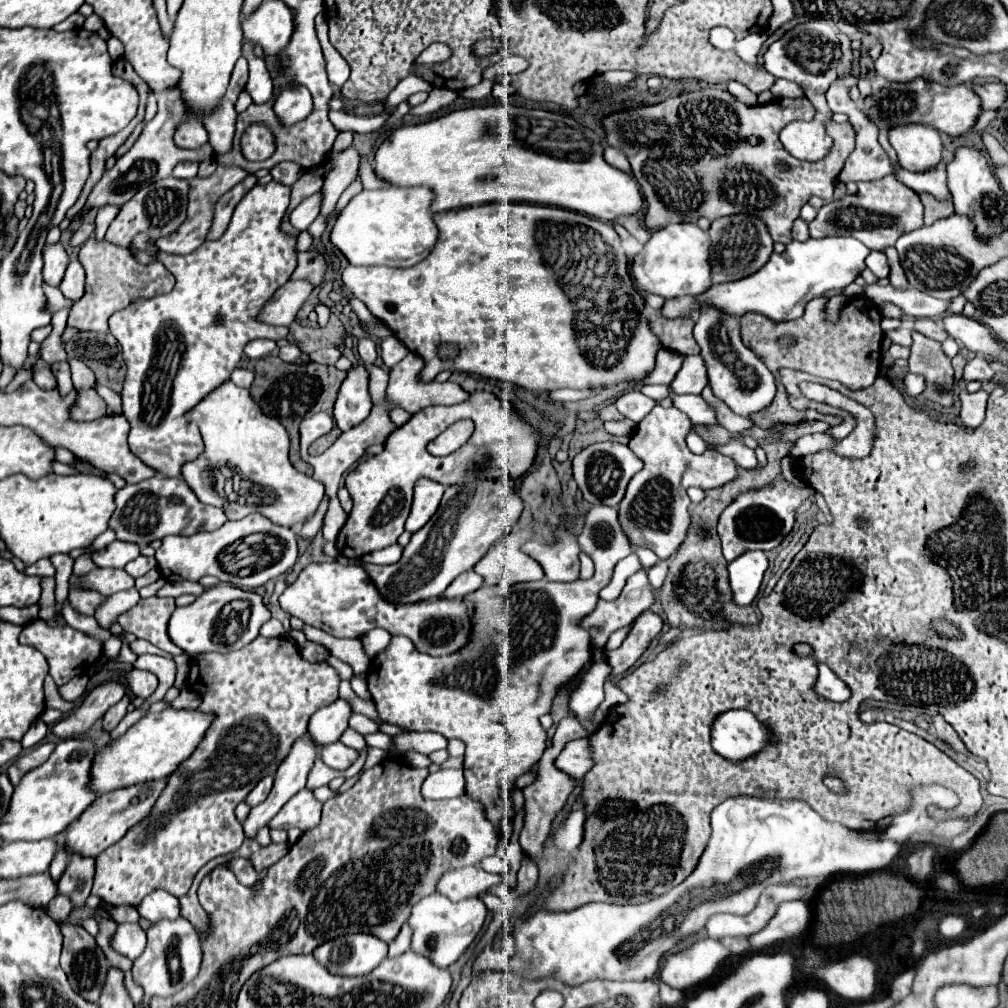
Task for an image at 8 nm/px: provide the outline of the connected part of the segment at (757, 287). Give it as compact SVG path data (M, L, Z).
M835 236L835 238L821 238L821 240L805 240L805 242L791 242L787 244L785 252L777 254L773 252L771 254L771 260L761 268L761 272L755 272L755 276L747 276L743 280L733 280L733 282L727 282L727 284L715 284L711 286L707 292L695 296L697 302L701 306L711 306L715 308L717 312L723 312L723 314L729 314L729 316L743 316L743 314L749 314L749 312L755 312L755 314L763 314L775 322L783 322L783 320L793 320L793 318L799 318L803 314L803 308L805 304L815 298L815 296L821 296L825 294L827 290L839 290L847 284L851 284L865 268L865 258L871 250L861 244L859 240L855 238L843 238L843 236Z

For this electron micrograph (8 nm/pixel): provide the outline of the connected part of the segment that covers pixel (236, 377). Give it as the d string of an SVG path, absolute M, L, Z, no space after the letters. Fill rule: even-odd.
M237 368L231 376L231 380L243 388L249 388L251 382L253 382L253 372L251 370L245 370L245 368Z

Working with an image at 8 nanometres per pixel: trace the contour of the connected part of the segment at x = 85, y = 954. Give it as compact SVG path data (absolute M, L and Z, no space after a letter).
M61 922L61 932L65 936L61 968L65 970L71 988L85 1000L97 1002L109 968L105 952L81 926Z

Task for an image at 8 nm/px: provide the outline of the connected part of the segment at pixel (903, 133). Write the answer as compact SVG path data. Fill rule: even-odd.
M895 126L889 130L889 142L899 156L899 164L909 172L927 172L943 160L939 132L931 126Z

